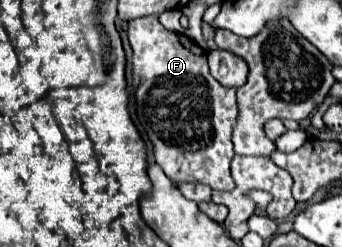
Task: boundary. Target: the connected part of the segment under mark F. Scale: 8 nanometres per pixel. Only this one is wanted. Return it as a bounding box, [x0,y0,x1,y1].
[128,16,238,190]

